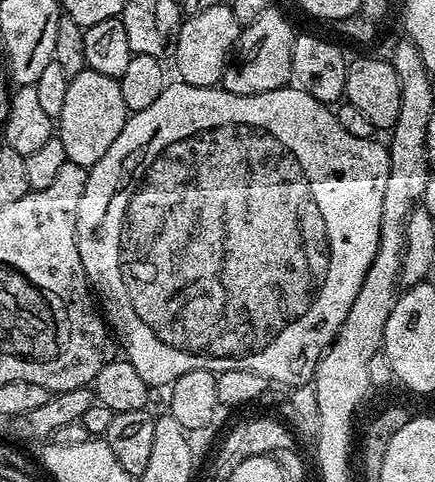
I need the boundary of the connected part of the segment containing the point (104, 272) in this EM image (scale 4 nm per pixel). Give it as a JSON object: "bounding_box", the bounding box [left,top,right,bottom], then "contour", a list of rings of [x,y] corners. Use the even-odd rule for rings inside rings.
{"bounding_box":[76,81,390,388],"contour":[[[174,81],[166,86],[164,93],[160,93],[160,97],[156,97],[156,101],[152,101],[152,105],[148,105],[148,109],[135,111],[127,118],[124,129],[120,129],[120,137],[116,137],[116,141],[112,141],[112,149],[108,149],[108,153],[104,153],[104,157],[100,157],[100,161],[96,161],[96,165],[89,168],[90,176],[84,185],[84,197],[80,197],[80,213],[76,217],[76,237],[78,238],[80,261],[84,265],[84,273],[100,300],[101,310],[108,320],[113,338],[121,350],[122,347],[126,350],[123,351],[124,358],[132,365],[136,365],[136,373],[140,373],[140,377],[144,377],[144,381],[150,388],[169,388],[184,373],[192,373],[192,369],[204,369],[215,373],[232,369],[248,369],[252,373],[260,373],[260,377],[264,377],[271,384],[281,385],[283,388],[305,387],[313,380],[318,360],[333,342],[340,327],[344,325],[344,319],[348,316],[348,311],[352,308],[352,303],[360,292],[365,274],[368,273],[373,258],[376,257],[376,249],[380,241],[380,213],[384,205],[382,190],[384,185],[388,185],[388,173],[390,172],[390,152],[383,144],[381,147],[376,140],[377,138],[374,137],[368,139],[352,137],[352,133],[348,133],[348,129],[344,129],[344,125],[340,125],[337,114],[327,104],[316,101],[316,97],[312,97],[308,92],[294,85],[281,87],[272,93],[237,95],[222,90],[221,86],[193,87],[181,81]]]}

